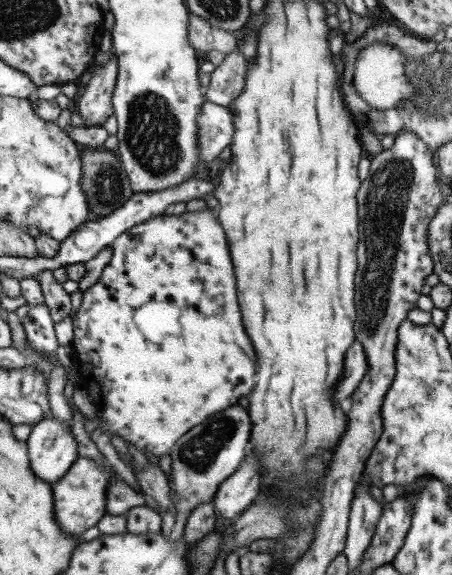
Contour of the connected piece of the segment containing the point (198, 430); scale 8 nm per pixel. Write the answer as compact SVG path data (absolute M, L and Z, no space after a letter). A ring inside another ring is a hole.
M237 403L191 428L174 446L170 452L172 464L168 477L177 498L177 508L164 512L162 530L170 540L179 542L185 536L193 509L201 503L213 502L219 487L242 466L251 448L253 429L249 410Z

